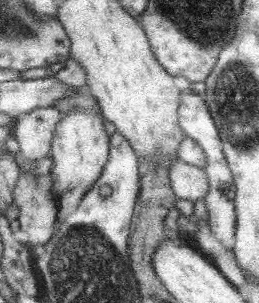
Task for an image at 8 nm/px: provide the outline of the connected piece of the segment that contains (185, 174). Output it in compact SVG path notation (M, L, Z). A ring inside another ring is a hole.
M178 160L169 171L172 190L178 199L196 202L205 197L209 189L209 179L204 169Z

